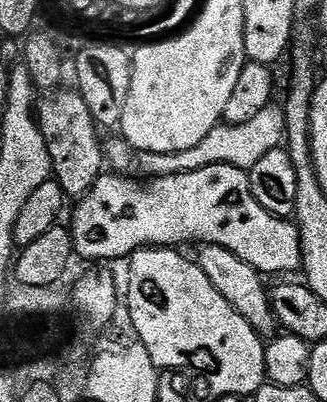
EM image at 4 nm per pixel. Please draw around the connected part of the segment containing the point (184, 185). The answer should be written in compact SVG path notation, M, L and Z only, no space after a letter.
M217 164L209 168L197 168L197 172L185 172L177 176L165 176L164 178L153 178L150 180L141 180L143 182L134 182L133 179L127 178L131 176L120 176L115 172L104 173L93 184L93 188L89 188L86 196L78 199L74 203L75 211L71 214L71 222L69 221L69 229L71 231L71 239L75 245L75 252L81 258L90 259L92 263L103 264L112 258L124 258L135 253L136 250L144 248L179 248L184 244L217 244L221 248L229 248L229 252L233 252L237 256L241 256L241 260L245 260L245 264L249 264L260 274L270 276L270 274L283 274L291 276L291 274L300 269L303 264L301 256L301 240L299 239L299 227L294 221L278 218L269 212L265 212L265 208L261 208L261 204L257 204L257 200L251 191L251 180L248 171L241 168L233 168L229 164Z

